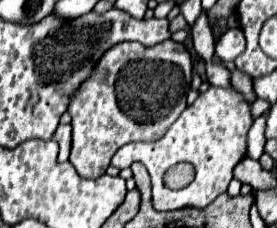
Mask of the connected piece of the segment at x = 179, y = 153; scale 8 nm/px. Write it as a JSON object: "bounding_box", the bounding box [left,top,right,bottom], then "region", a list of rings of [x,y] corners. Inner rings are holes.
{"bounding_box":[111,88,254,212],"region":[[[209,88],[205,94],[199,94],[199,98],[187,108],[193,110],[193,116],[181,114],[161,140],[125,144],[115,152],[111,160],[111,166],[119,170],[129,168],[133,162],[141,162],[147,168],[153,186],[153,208],[161,212],[187,206],[209,206],[228,188],[233,179],[234,167],[247,154],[247,133],[254,119],[251,116],[251,102],[245,100],[241,92],[237,92],[235,88]],[[197,140],[201,144],[195,144]],[[177,162],[191,162],[195,168],[195,180],[187,188],[175,192],[163,184],[163,174]]]}

